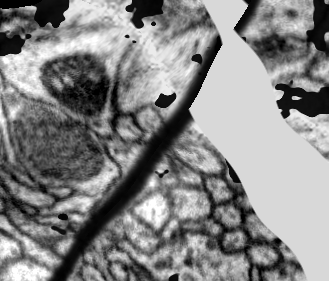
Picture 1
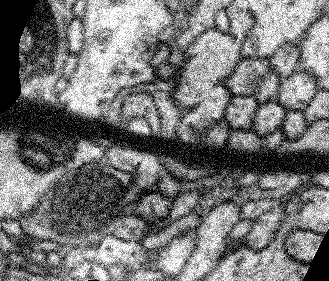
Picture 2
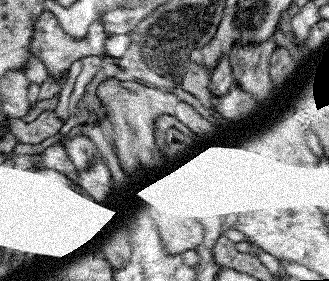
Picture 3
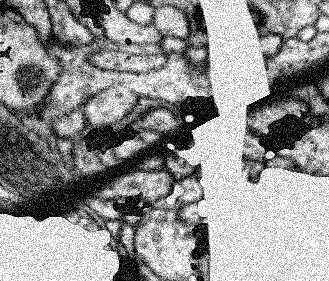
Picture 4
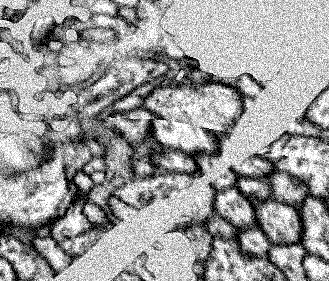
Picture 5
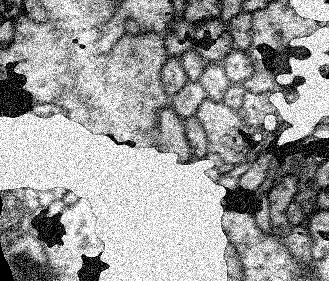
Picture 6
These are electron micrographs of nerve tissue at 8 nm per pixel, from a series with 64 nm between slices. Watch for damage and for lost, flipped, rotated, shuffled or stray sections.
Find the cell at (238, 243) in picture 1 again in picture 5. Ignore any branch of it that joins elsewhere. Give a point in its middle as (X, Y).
(256, 243)

